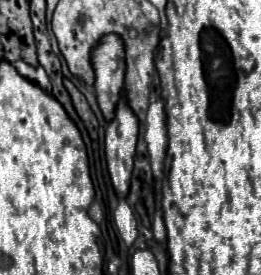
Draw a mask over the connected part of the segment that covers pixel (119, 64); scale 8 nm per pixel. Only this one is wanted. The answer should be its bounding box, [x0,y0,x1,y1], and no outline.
[91,35,125,121]

